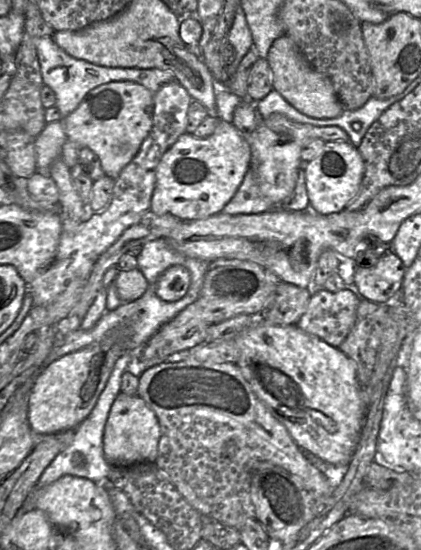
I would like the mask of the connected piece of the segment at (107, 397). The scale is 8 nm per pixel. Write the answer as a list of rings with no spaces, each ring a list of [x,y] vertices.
[[[127,352],[120,357],[114,365],[112,373],[108,379],[106,387],[100,394],[96,405],[90,414],[75,428],[75,436],[72,443],[64,450],[62,450],[55,459],[47,466],[42,475],[40,476],[36,486],[26,497],[22,506],[16,513],[16,517],[22,517],[24,513],[32,510],[36,506],[37,490],[39,488],[50,485],[51,483],[59,480],[65,475],[77,476],[89,479],[98,483],[106,482],[110,479],[111,469],[114,468],[106,460],[103,450],[103,437],[106,422],[110,413],[111,406],[121,391],[122,374],[133,363],[136,353]]]

